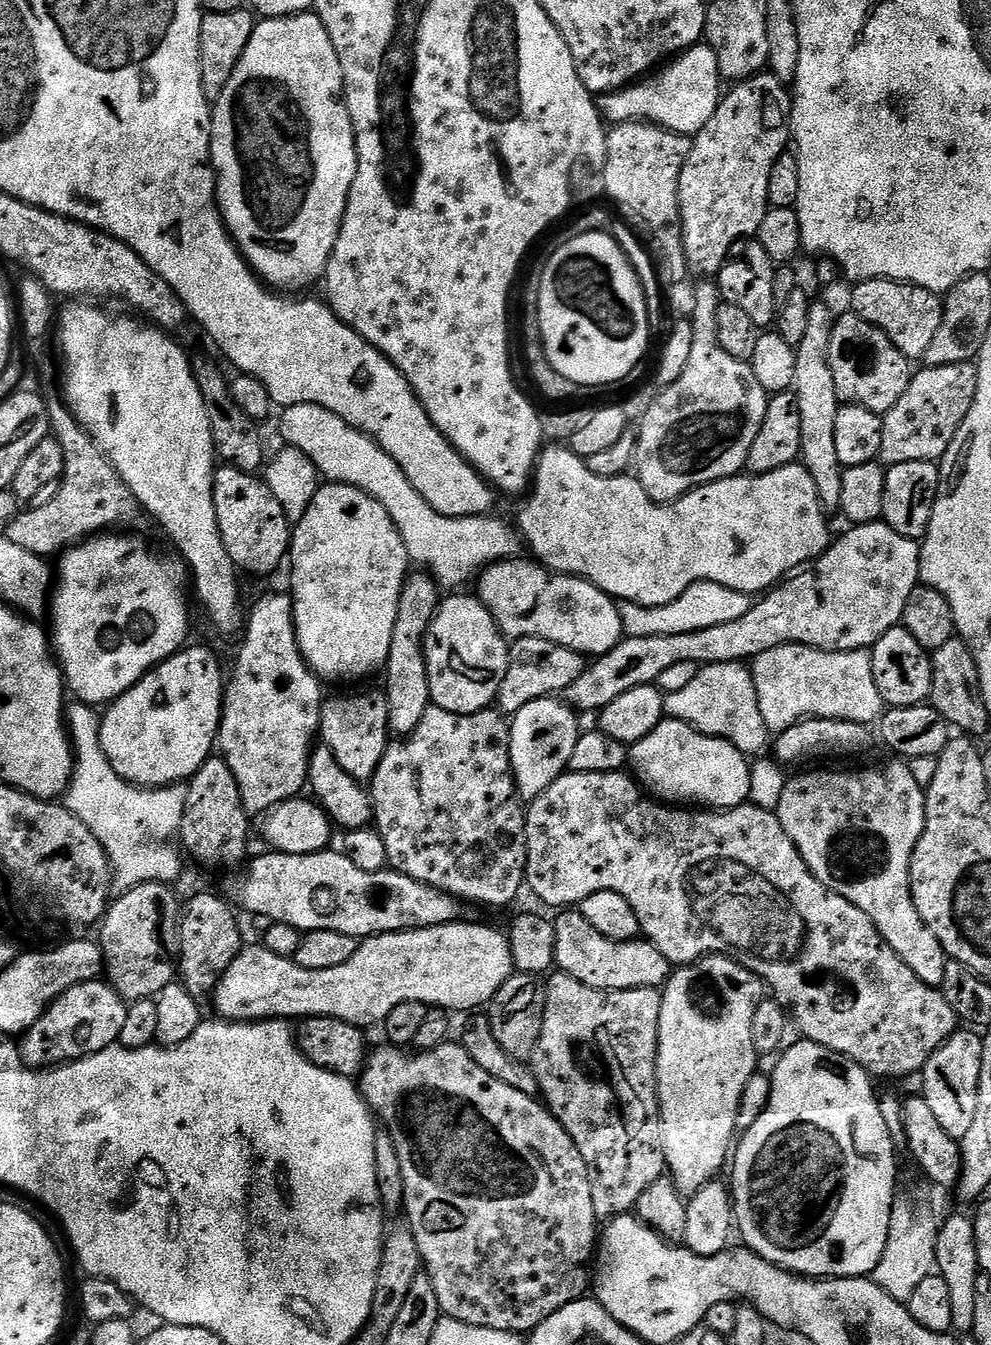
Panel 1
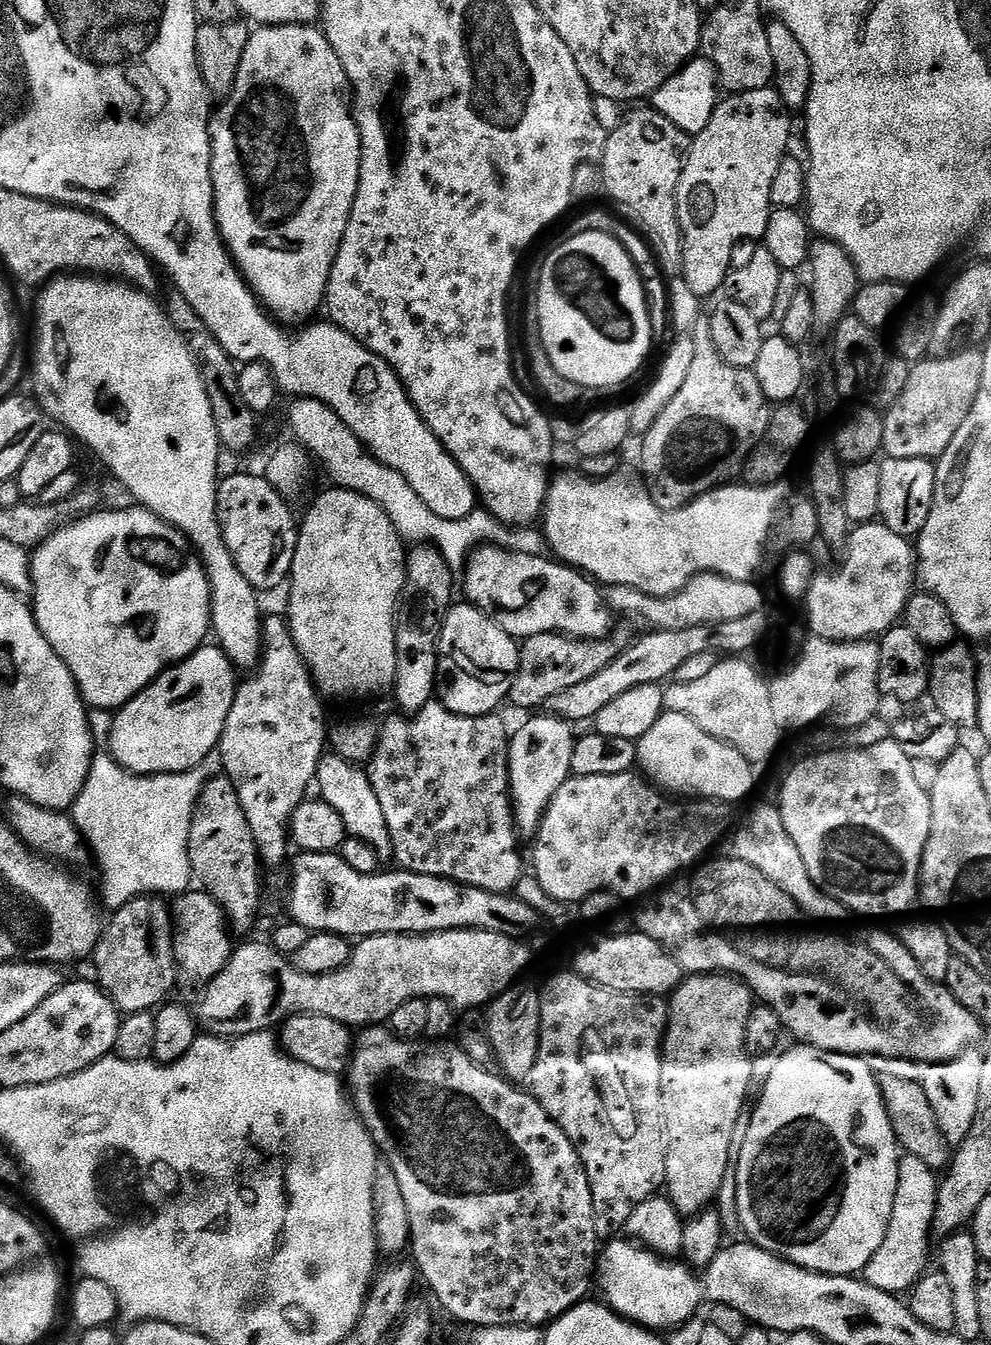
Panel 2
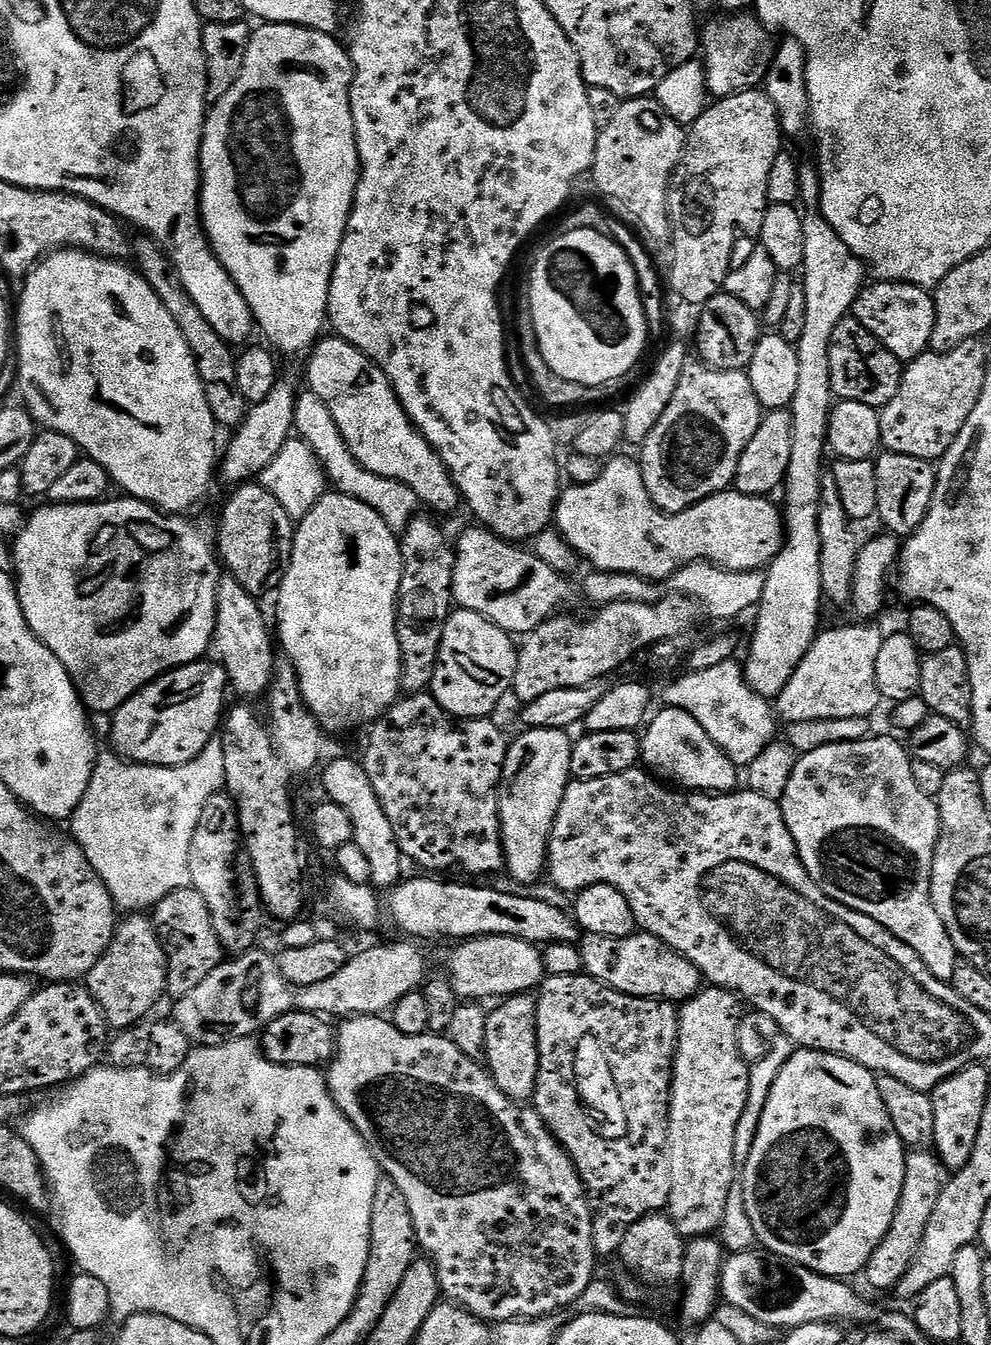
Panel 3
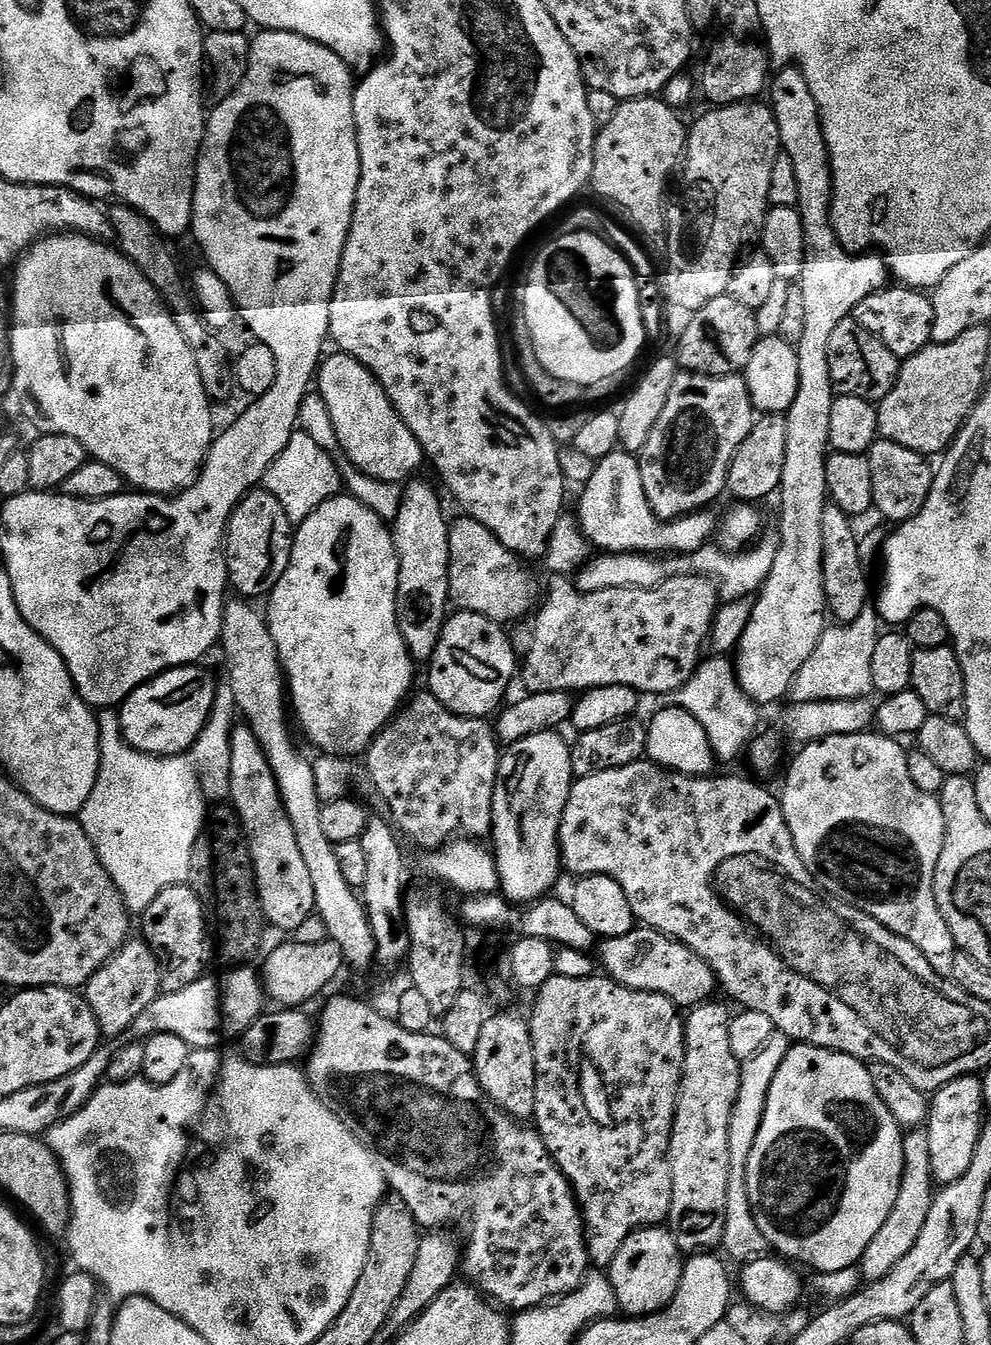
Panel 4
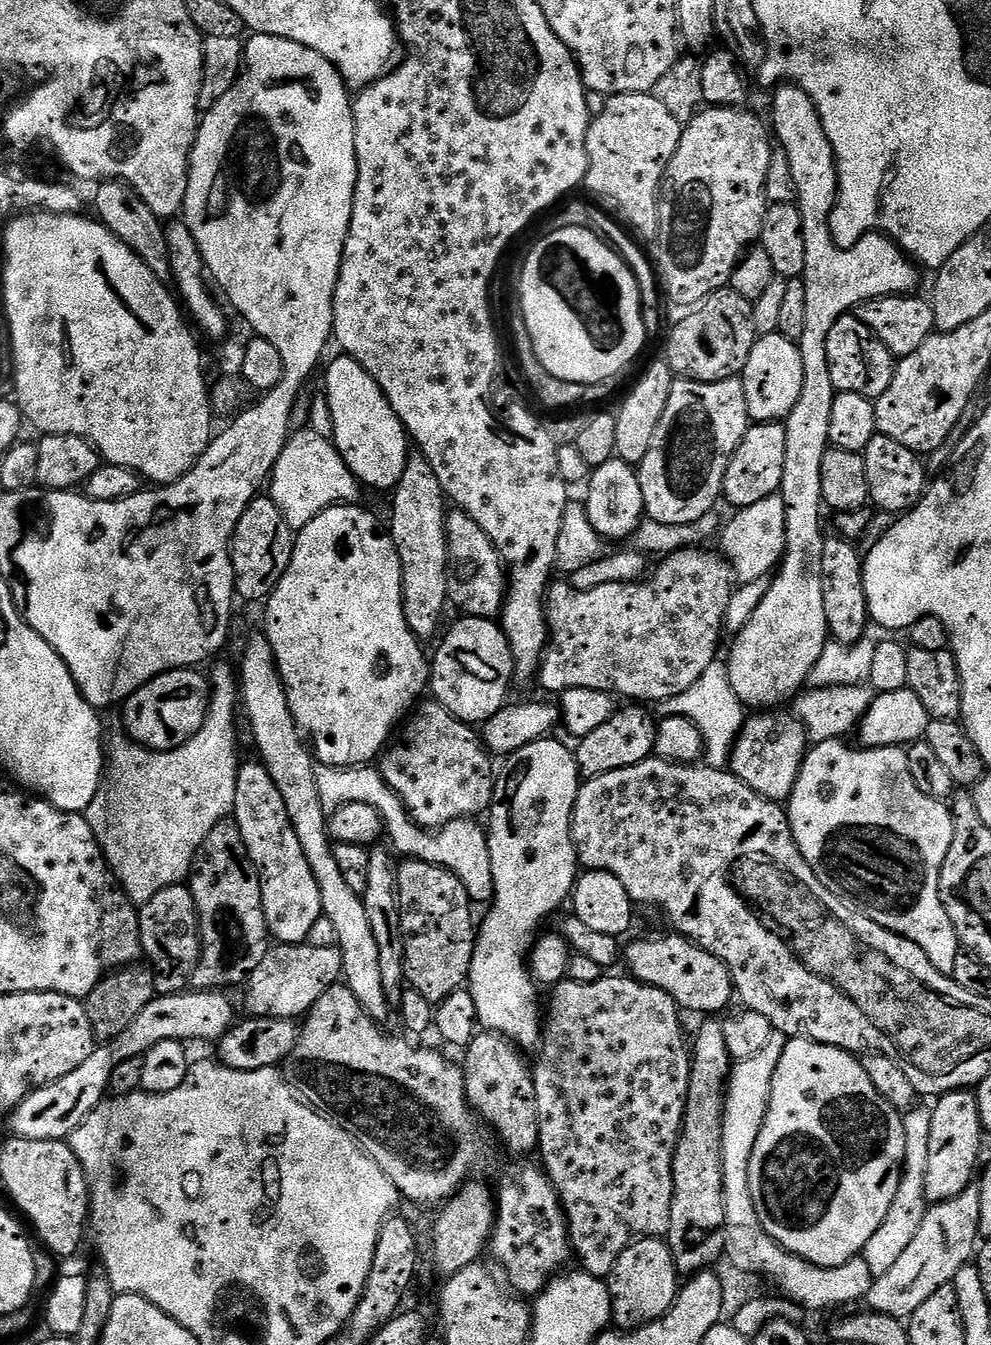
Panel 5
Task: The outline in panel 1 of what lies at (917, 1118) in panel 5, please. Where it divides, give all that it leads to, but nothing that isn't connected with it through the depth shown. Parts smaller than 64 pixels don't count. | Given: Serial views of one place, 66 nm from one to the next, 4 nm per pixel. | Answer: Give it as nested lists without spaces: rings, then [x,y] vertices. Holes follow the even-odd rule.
[[[904,1194],[897,1195],[890,1210],[890,1234],[886,1238],[886,1250],[870,1279],[882,1286],[890,1298],[906,1302],[918,1285],[937,1271],[936,1247],[939,1233],[938,1219],[922,1201]]]

